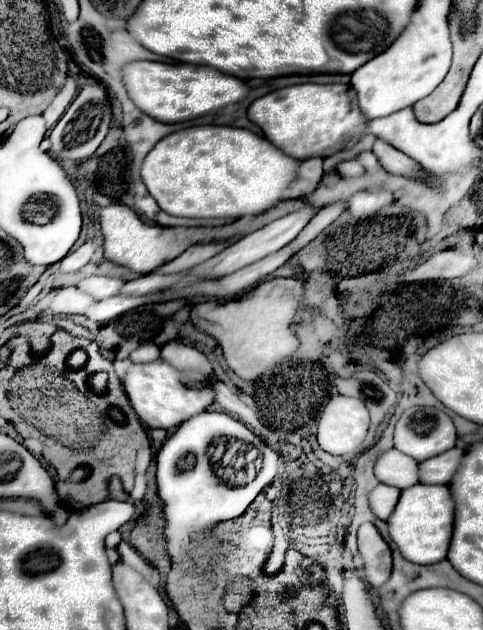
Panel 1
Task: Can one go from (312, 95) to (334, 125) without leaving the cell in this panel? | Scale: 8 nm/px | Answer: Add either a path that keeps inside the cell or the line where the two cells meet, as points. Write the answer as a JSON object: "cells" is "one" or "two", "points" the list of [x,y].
{"cells":"one","points":[[319,107]]}

